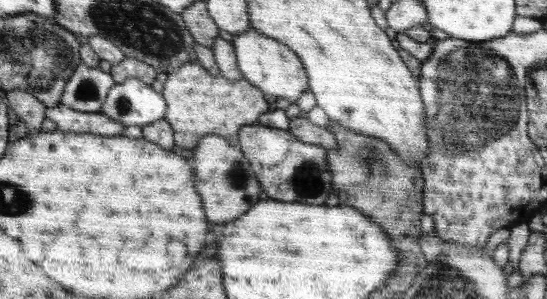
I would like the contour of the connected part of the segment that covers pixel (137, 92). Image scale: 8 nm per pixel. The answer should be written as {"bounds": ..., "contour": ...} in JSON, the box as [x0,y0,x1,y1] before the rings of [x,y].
{"bounds":[102,78,168,126],"contour":[[[126,78],[108,91],[102,114],[127,126],[146,126],[161,121],[168,112],[165,96],[138,78]]]}

